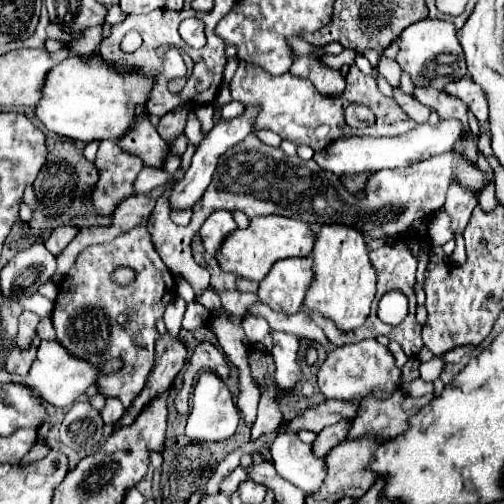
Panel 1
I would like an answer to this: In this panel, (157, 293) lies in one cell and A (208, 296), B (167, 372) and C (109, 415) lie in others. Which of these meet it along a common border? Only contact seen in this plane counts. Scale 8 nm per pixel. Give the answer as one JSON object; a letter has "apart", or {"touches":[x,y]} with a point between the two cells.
{"A":"apart","B":{"touches":[148,374]},"C":{"touches":[119,400]}}

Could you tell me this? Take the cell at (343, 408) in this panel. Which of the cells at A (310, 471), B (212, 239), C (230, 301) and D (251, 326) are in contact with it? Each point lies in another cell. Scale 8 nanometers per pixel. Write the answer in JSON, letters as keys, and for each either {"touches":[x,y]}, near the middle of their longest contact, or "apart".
{"A":{"touches":[289,431]},"B":"apart","C":"apart","D":"apart"}

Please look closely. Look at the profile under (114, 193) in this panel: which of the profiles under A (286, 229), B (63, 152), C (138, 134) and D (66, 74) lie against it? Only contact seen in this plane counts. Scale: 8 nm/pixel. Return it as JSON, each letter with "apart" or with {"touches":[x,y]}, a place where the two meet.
{"A":"apart","B":{"touches":[94,210]},"C":{"touches":[132,154]},"D":{"touches":[110,139]}}

